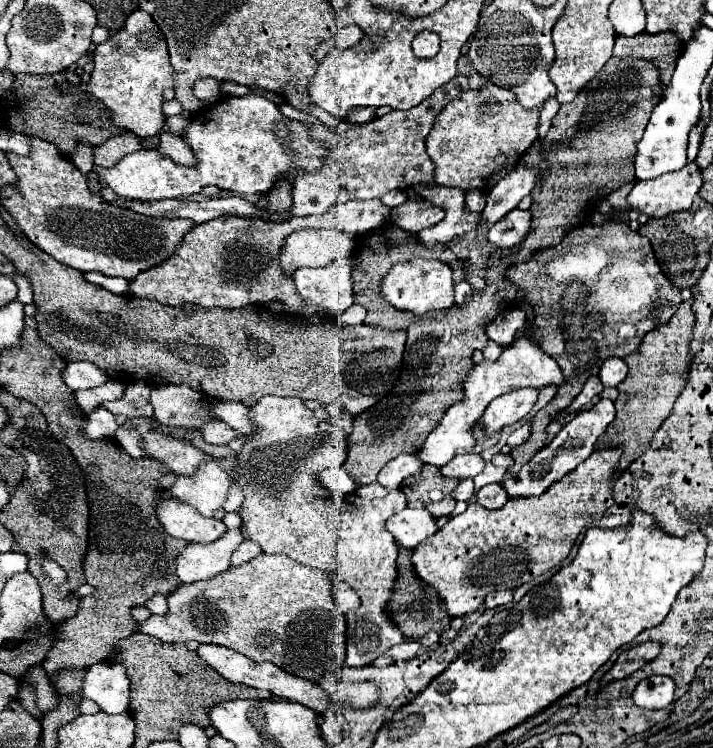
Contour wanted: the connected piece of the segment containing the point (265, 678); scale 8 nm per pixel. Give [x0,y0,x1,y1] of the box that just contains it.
[197,645,329,713]

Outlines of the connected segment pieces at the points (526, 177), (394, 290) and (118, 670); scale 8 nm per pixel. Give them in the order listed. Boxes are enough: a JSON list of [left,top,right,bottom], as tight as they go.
[[479,165,539,227],[381,257,455,315],[83,663,130,714]]

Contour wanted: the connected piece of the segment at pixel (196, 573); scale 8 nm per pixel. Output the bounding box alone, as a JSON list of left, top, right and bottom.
[177,529,243,583]

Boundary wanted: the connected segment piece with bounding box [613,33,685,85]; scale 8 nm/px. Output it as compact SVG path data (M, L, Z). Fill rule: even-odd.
M641 33L635 37L617 37L613 55L651 61L661 73L661 83L669 85L673 67L683 49L685 43L681 43L681 39L673 39L673 33Z

